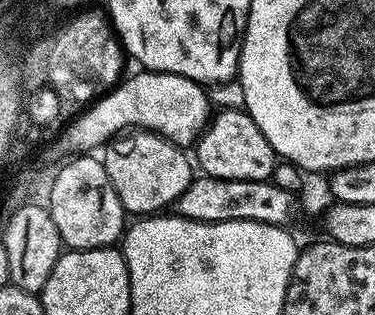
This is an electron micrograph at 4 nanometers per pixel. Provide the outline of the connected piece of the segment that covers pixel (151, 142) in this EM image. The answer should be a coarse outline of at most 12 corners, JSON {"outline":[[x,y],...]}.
{"outline":[[127,131],[101,160],[128,214],[155,215],[193,179],[161,135]]}

